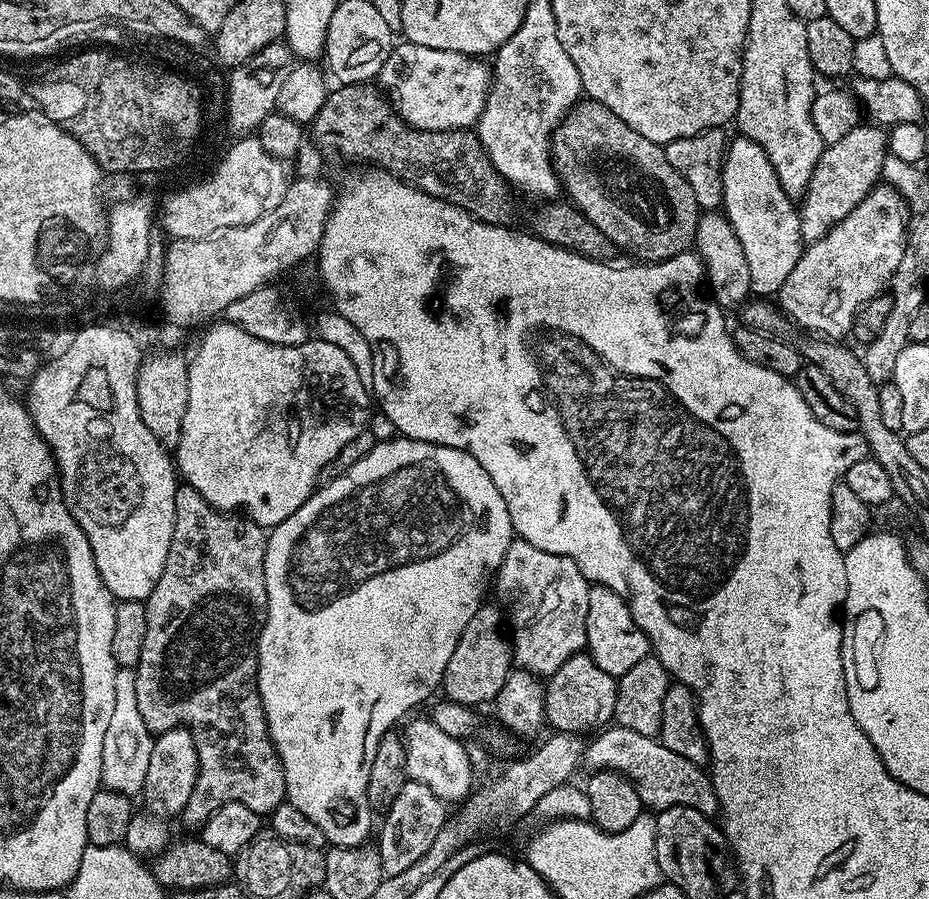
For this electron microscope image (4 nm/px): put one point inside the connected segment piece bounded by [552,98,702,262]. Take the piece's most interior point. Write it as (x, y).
(665, 227)

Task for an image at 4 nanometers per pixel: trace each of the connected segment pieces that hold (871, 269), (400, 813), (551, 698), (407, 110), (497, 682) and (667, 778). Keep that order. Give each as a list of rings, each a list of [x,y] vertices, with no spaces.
[[[876,186],[844,220],[834,225],[824,237],[809,243],[778,291],[781,313],[798,327],[809,328],[812,331],[809,333],[824,338],[847,337],[852,331],[856,311],[891,285],[894,270],[898,270],[898,262],[902,262],[906,237],[910,231],[910,219],[904,207],[905,201],[891,187]]]
[[[408,780],[402,786],[398,798],[394,798],[394,806],[390,806],[383,813],[384,825],[380,828],[380,844],[378,851],[382,858],[382,870],[385,877],[399,874],[407,870],[418,858],[422,858],[430,846],[434,845],[434,838],[442,828],[446,819],[445,801],[430,790],[430,786],[422,786],[422,782]]]
[[[587,651],[574,654],[558,666],[554,675],[547,677],[544,684],[544,719],[553,724],[556,732],[592,734],[614,720],[617,677],[600,669]]]
[[[400,42],[386,58],[378,77],[378,84],[386,93],[392,107],[411,128],[423,132],[449,132],[455,128],[468,130],[480,119],[488,97],[488,87],[492,85],[489,65],[484,63],[483,59],[474,56]]]
[[[491,602],[481,604],[478,614],[466,622],[466,630],[462,630],[462,638],[458,638],[458,646],[454,646],[450,662],[446,662],[442,692],[447,699],[475,708],[495,701],[502,686],[506,686],[506,678],[514,670],[509,637],[500,633],[503,628],[505,631],[505,613],[503,616]]]
[[[619,726],[605,727],[587,741],[583,763],[589,764],[592,770],[617,772],[619,776],[625,776],[638,790],[638,798],[645,809],[690,806],[705,814],[717,811],[711,775],[701,765],[682,758],[682,754],[666,750],[666,746],[657,737],[637,734],[635,730]]]

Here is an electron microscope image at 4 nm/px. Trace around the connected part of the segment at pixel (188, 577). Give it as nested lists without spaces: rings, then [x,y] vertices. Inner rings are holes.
[[[181,483],[174,494],[174,534],[170,538],[170,554],[166,554],[166,566],[162,566],[162,578],[158,578],[158,586],[149,594],[146,601],[146,642],[142,646],[142,658],[134,669],[136,673],[136,693],[138,694],[138,714],[142,714],[142,722],[146,722],[153,734],[159,734],[175,728],[186,728],[191,732],[196,749],[198,750],[198,778],[194,786],[194,794],[190,802],[186,802],[182,819],[190,827],[199,829],[222,806],[230,802],[245,804],[261,816],[267,817],[286,800],[286,782],[280,756],[276,753],[274,742],[268,733],[266,714],[262,706],[262,698],[258,690],[258,658],[256,657],[256,643],[260,631],[264,628],[264,616],[268,612],[266,606],[266,578],[264,577],[264,559],[268,538],[265,529],[260,528],[243,514],[220,512],[198,490],[189,484]]]

